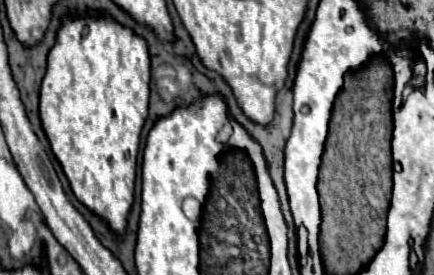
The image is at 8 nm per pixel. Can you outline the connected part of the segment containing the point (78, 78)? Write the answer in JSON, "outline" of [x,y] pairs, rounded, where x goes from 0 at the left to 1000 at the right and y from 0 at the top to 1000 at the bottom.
{"outline":[[[253,62],[152,69],[111,200],[92,433],[175,724],[281,862],[309,738],[313,571],[341,418],[346,207],[336,149]]]}

